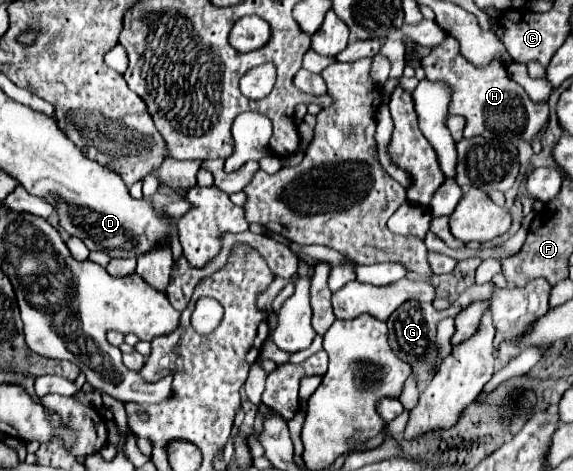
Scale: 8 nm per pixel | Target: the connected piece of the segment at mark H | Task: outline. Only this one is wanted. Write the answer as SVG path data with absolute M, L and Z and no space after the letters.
M449 37L445 43L435 47L423 59L421 65L429 79L441 81L451 89L449 113L463 115L467 119L463 137L481 135L485 139L501 139L501 141L517 145L521 141L531 141L549 119L547 103L531 101L529 95L525 93L525 89L509 77L503 63L493 61L491 65L487 65L483 69L473 67L461 55L461 51L457 47L457 39L453 39L453 37Z

